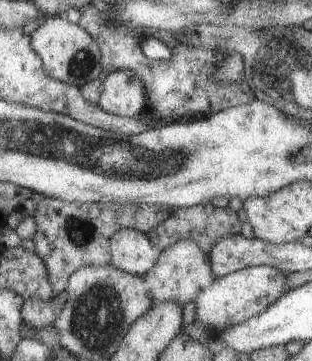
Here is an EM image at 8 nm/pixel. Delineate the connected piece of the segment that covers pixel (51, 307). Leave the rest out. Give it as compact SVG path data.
M64 290L50 300L40 300L39 298L27 298L23 302L21 315L25 325L41 329L54 324L59 312L62 311L68 291Z

